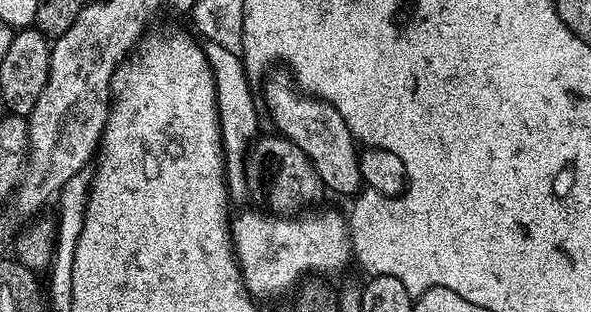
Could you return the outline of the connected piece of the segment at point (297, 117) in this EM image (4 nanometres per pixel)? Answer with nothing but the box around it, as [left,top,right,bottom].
[261,69,364,195]

